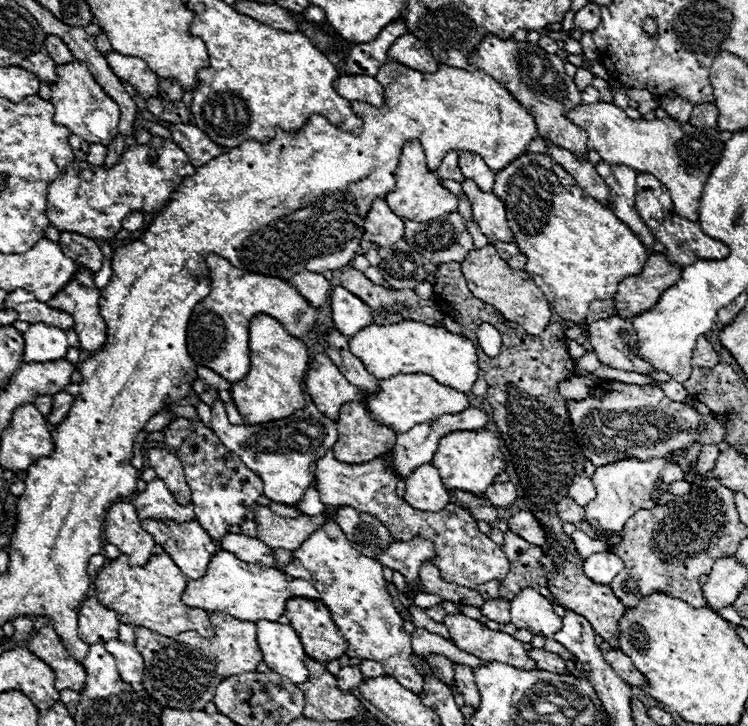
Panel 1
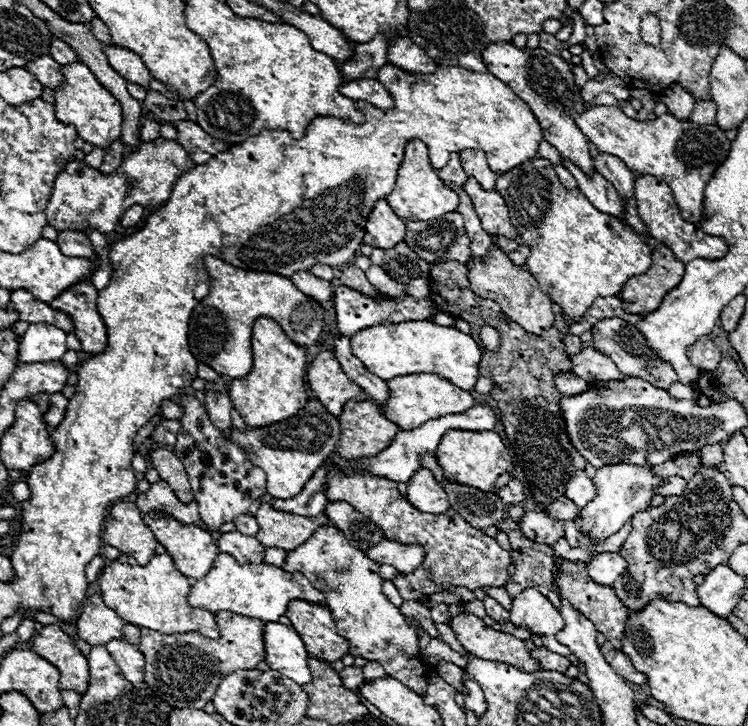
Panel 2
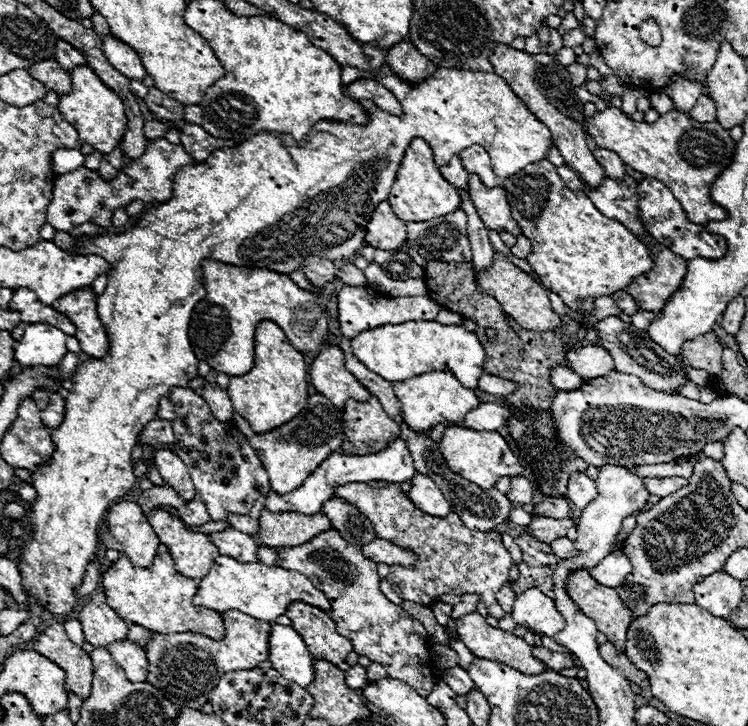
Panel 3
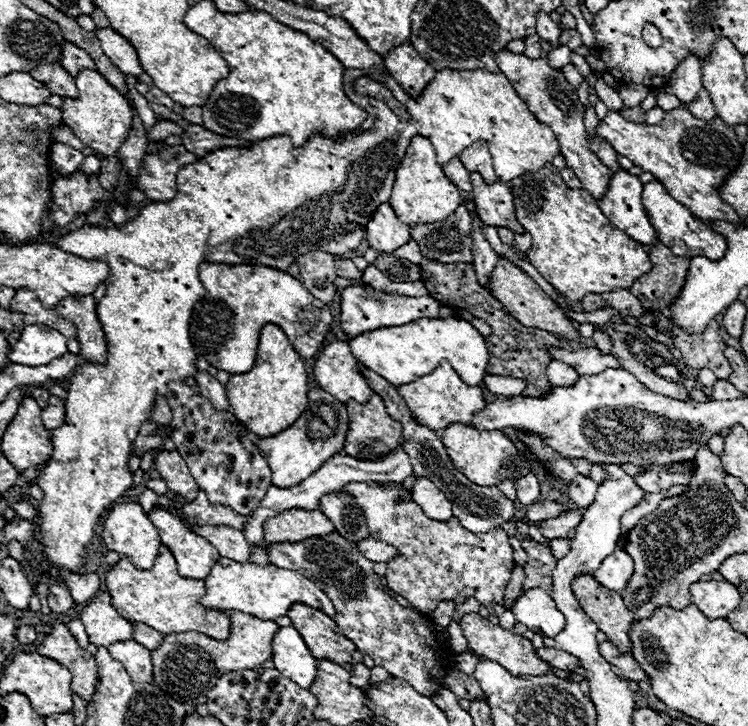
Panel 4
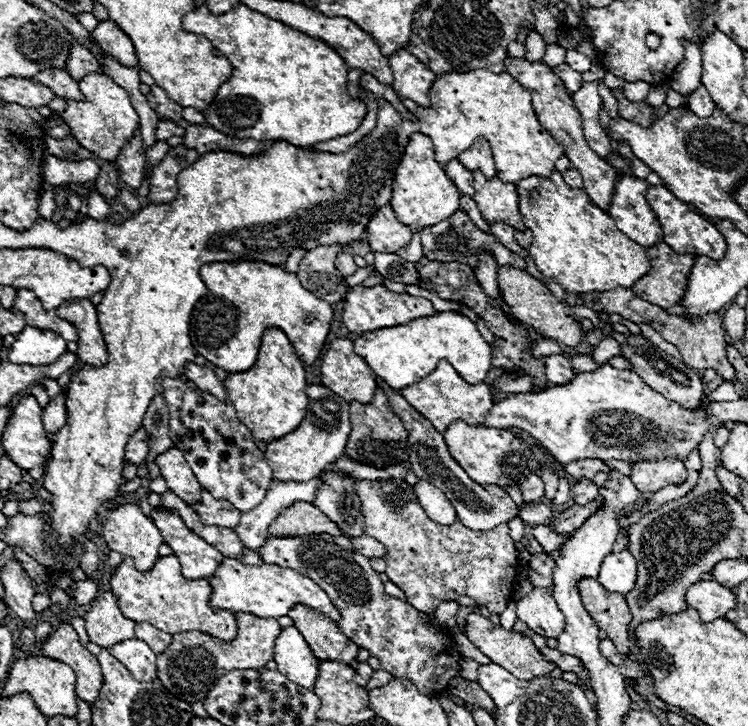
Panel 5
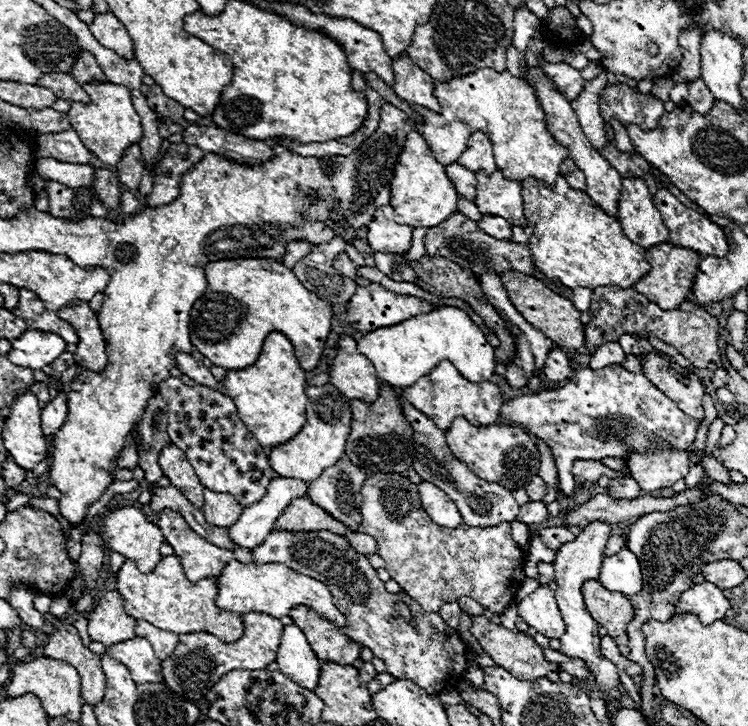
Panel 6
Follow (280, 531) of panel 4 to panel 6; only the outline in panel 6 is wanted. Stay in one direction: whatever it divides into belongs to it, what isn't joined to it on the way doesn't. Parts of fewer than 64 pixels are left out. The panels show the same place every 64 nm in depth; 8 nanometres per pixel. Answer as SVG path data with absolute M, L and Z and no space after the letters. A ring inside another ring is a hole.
M310 498L292 500L292 504L280 514L280 518L274 524L276 530L286 532L318 532L318 530L330 530L334 534L346 536L344 524L340 524L336 518L328 516L320 506L312 504Z

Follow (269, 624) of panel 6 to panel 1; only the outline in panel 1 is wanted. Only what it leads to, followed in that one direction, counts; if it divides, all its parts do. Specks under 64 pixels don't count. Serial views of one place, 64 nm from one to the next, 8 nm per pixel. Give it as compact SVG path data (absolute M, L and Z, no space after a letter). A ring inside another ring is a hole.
M210 612L212 616L212 638L202 638L198 632L188 630L176 638L158 636L148 628L136 628L136 650L144 658L144 690L164 708L178 710L204 710L214 698L216 686L240 672L254 672L262 662L256 642L256 624L240 622L234 616Z

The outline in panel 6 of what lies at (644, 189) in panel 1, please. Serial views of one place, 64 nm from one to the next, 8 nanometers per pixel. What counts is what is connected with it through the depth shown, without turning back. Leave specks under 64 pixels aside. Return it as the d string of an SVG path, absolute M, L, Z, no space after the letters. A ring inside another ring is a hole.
M658 188L658 192L652 196L652 202L660 210L664 226L668 226L668 232L670 232L668 242L672 246L688 248L688 250L694 250L698 254L708 254L708 256L718 256L718 258L724 258L728 254L728 242L726 242L726 236L724 236L722 228L718 224L710 222L704 214L698 214L696 210L686 208L670 190Z

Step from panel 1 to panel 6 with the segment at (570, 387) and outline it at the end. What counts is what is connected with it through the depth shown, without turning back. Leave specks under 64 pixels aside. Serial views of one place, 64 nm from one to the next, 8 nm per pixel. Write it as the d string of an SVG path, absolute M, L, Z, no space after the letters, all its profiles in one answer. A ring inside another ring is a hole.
M560 348L552 350L546 358L546 364L544 364L544 376L550 382L564 382L564 380L570 380L572 374L574 374L574 370L572 370L566 354Z

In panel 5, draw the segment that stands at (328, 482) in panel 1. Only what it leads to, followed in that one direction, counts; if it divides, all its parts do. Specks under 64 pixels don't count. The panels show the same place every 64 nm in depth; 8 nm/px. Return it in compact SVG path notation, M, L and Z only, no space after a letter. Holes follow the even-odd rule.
M362 480L354 484L356 494L360 496L362 514L366 520L364 532L376 540L380 540L388 548L386 560L386 576L392 584L396 584L404 594L408 604L418 608L420 612L432 614L436 606L444 600L456 600L458 596L468 596L476 604L484 604L490 614L502 614L504 608L512 600L512 588L518 574L518 550L514 540L508 534L508 526L500 524L500 528L492 528L492 532L472 532L464 528L458 520L450 526L442 526L432 522L422 506L416 500L414 488L404 480Z

